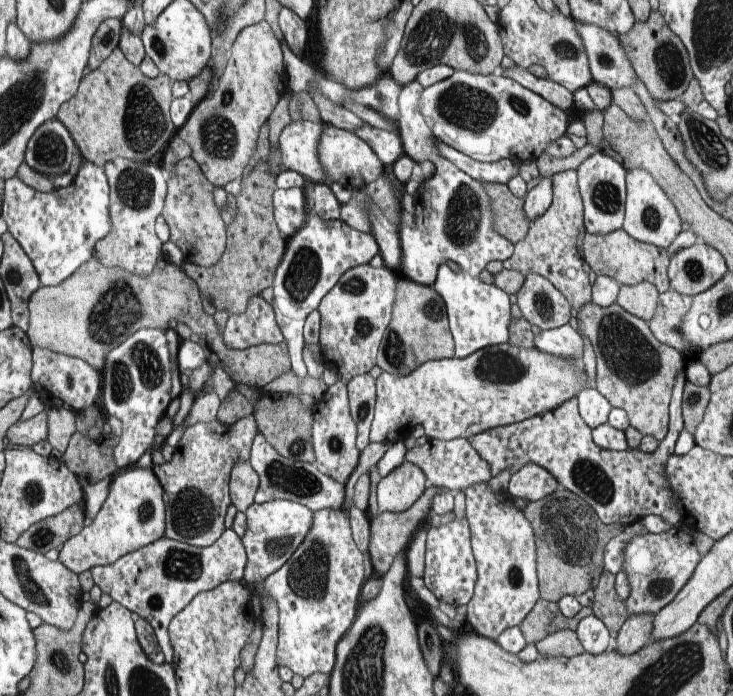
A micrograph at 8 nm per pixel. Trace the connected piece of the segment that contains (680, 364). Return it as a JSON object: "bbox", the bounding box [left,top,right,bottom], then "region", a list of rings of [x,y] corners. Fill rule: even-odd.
{"bbox":[576,302,687,443],"region":[[[586,302],[576,317],[579,329],[588,336],[596,353],[596,389],[612,404],[628,414],[631,427],[660,443],[669,426],[669,406],[678,372],[685,370],[687,359],[656,339],[648,322],[637,318],[617,303],[608,307]]]}

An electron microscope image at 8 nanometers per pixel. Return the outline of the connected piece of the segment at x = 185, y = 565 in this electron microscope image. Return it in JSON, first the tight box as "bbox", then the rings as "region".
{"bbox":[89,529,248,664],"region":[[[226,529],[214,544],[205,548],[160,538],[153,545],[122,556],[114,564],[96,566],[89,572],[102,593],[108,594],[113,601],[120,602],[152,626],[165,663],[172,664],[175,658],[169,638],[170,622],[198,593],[213,590],[230,580],[242,580],[244,566],[248,565],[248,552],[244,552],[245,544],[242,542],[232,529]]]}

